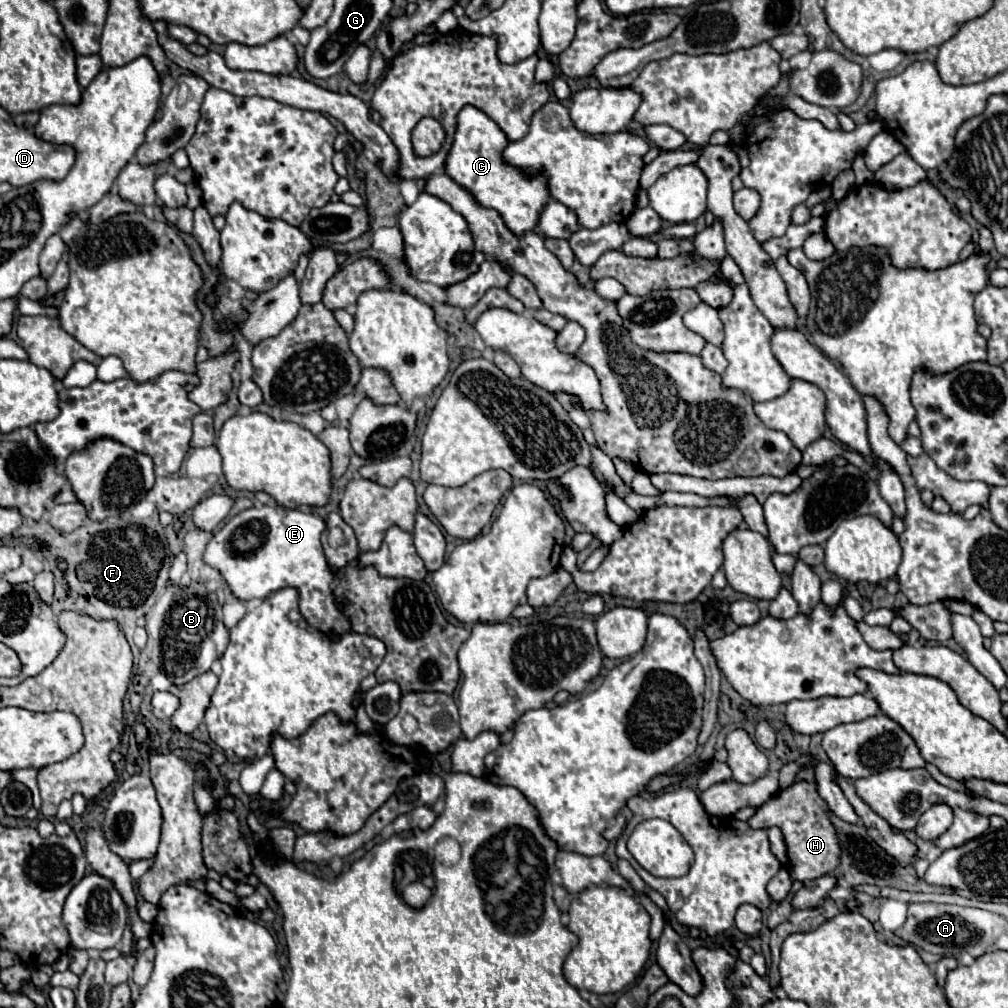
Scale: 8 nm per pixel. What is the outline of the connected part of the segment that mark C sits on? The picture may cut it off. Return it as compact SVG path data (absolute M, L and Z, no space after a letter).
M465 106L457 114L457 130L451 150L445 158L445 174L469 190L481 206L497 210L513 234L525 234L527 230L535 230L539 210L543 210L549 200L549 190L543 176L527 178L521 170L503 160L501 154L507 142L509 140L503 130L487 114L475 106Z

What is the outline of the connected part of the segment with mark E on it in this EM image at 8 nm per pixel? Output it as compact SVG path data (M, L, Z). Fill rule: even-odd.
M249 508L233 516L207 544L203 562L215 568L227 582L231 594L239 600L267 598L281 588L295 588L299 592L301 616L327 638L335 640L351 632L351 620L343 614L341 604L335 600L331 582L335 572L327 564L321 546L321 532L325 520L315 514L287 508Z

